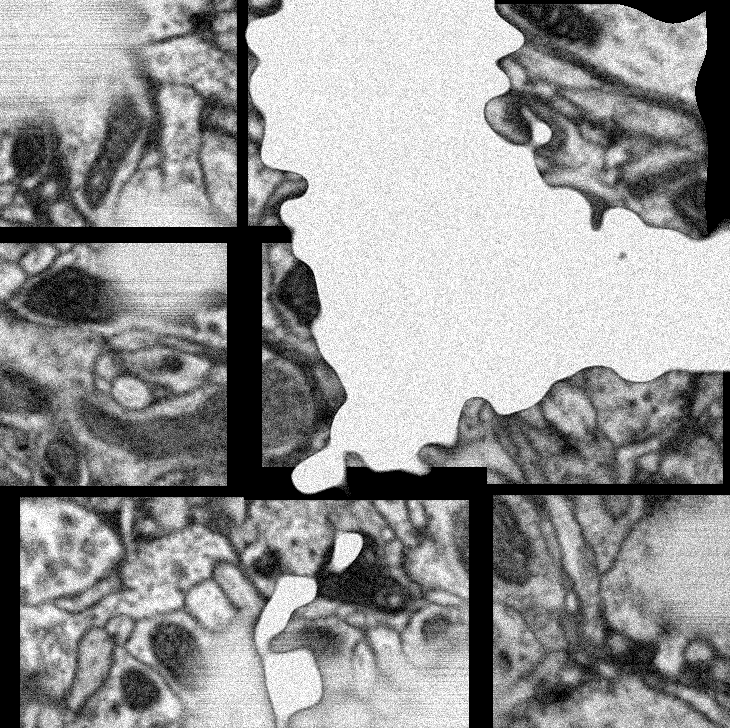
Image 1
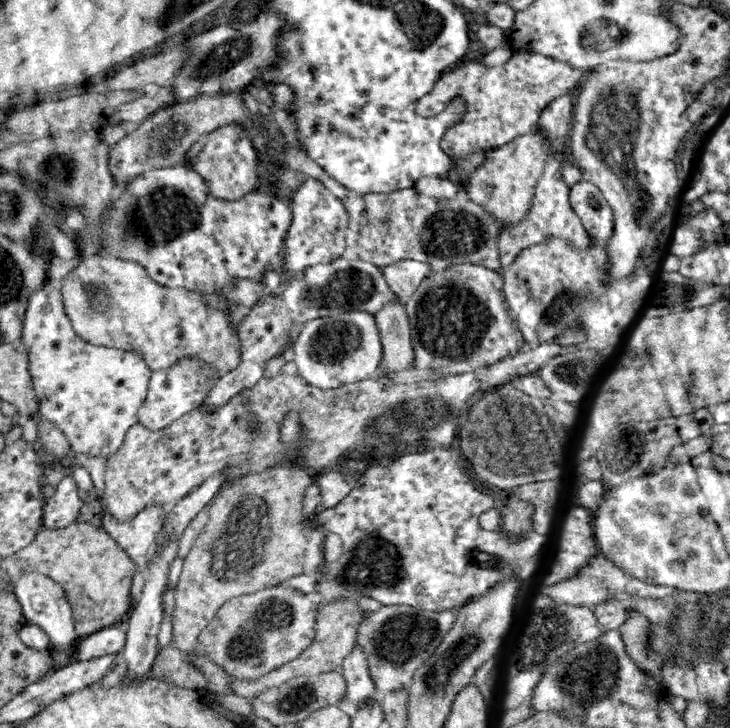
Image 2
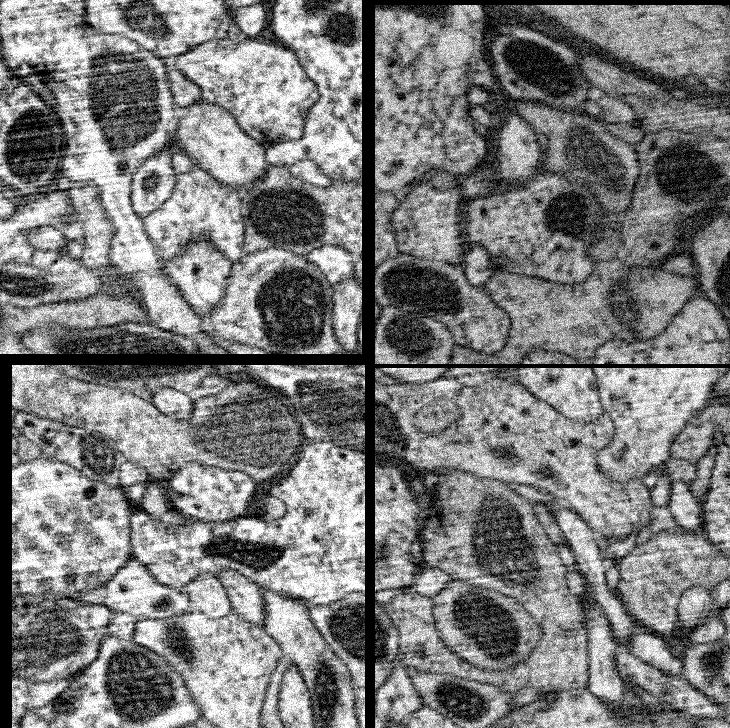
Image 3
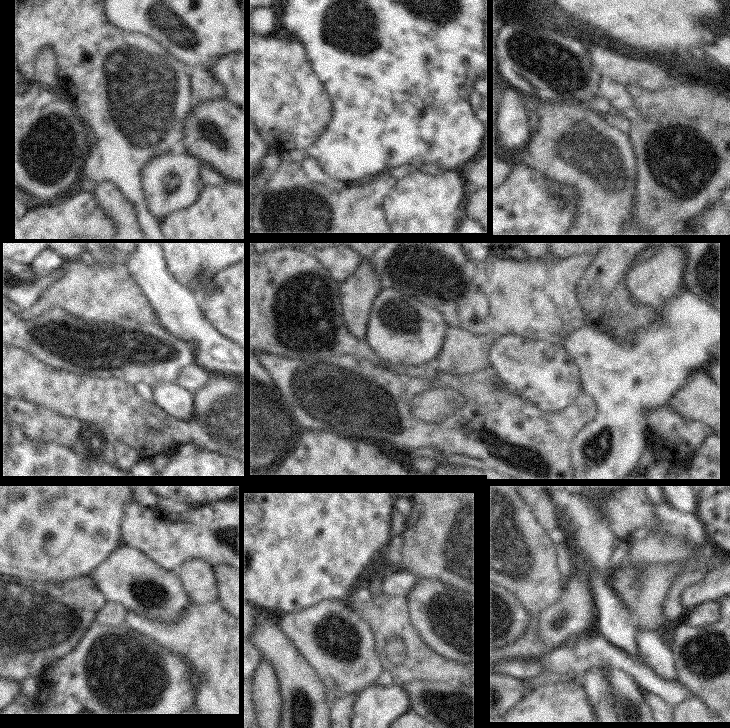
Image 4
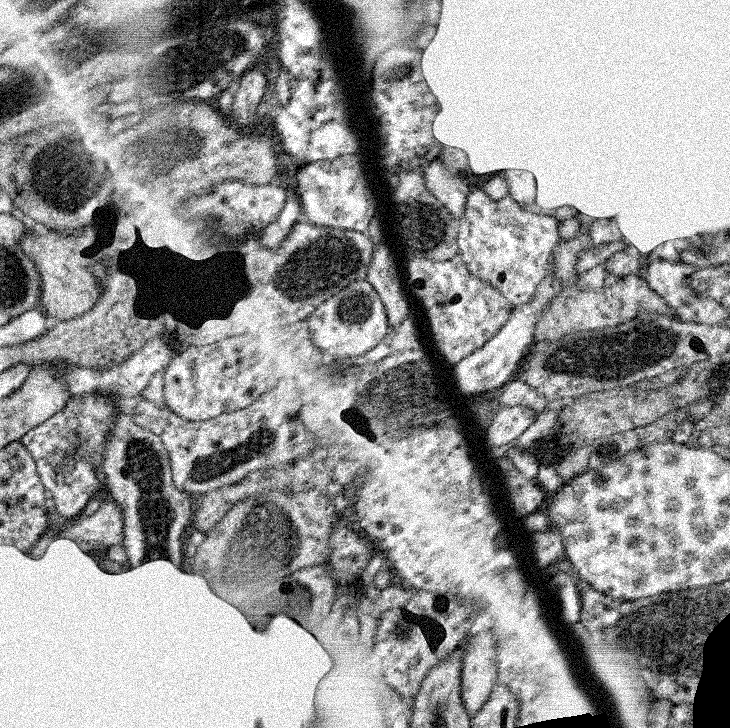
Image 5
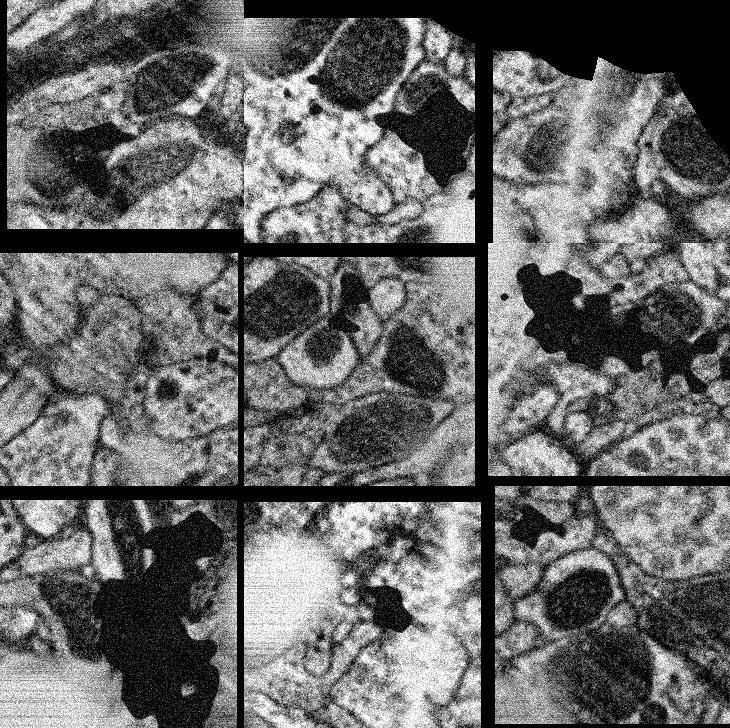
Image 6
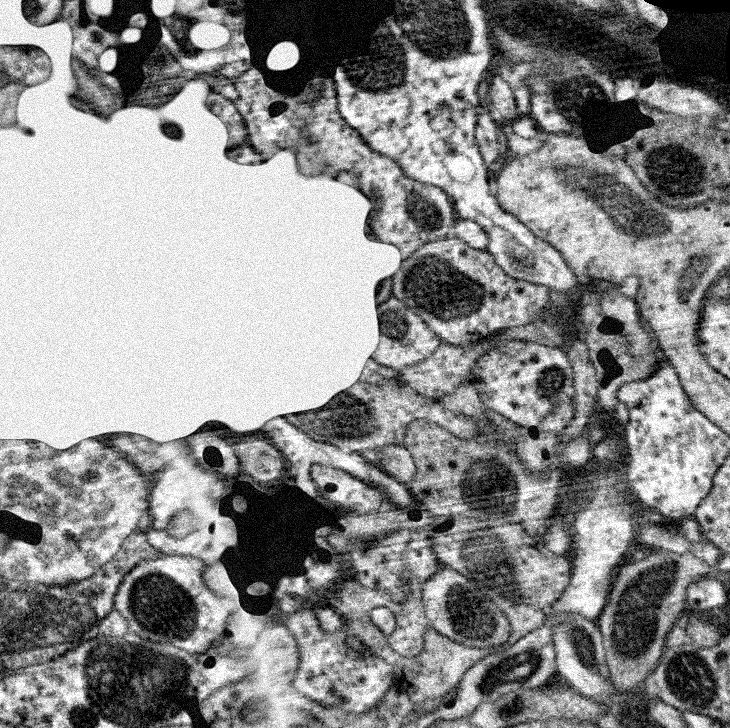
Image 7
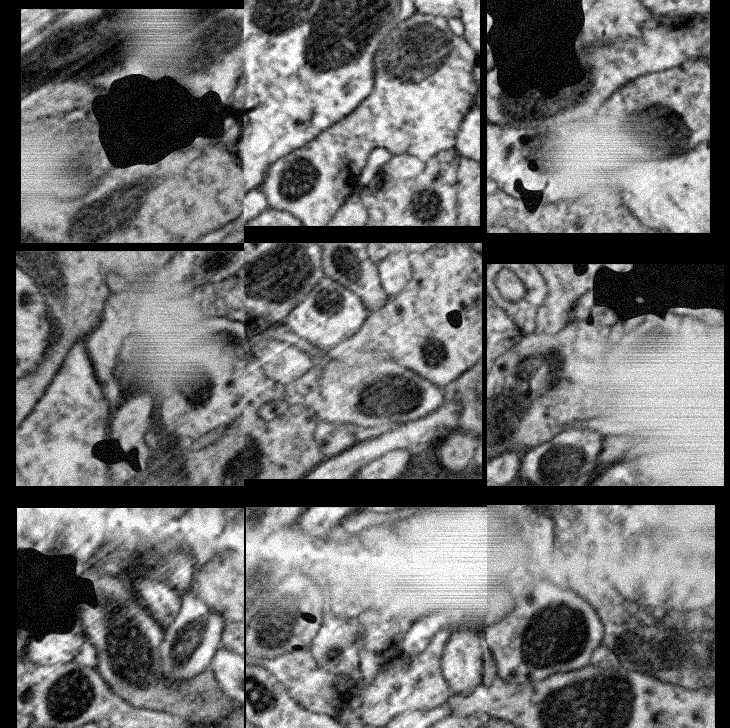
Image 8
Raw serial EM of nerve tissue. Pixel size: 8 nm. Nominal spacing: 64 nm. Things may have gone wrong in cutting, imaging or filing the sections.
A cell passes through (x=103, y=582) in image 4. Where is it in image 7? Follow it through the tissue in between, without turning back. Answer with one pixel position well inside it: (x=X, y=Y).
(x=162, y=598)

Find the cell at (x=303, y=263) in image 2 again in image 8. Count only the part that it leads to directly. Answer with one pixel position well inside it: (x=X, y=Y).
(x=423, y=75)

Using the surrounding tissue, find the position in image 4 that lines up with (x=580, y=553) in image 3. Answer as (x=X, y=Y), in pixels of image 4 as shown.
(x=573, y=543)

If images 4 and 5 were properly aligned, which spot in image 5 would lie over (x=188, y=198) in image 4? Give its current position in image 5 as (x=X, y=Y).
(x=530, y=203)

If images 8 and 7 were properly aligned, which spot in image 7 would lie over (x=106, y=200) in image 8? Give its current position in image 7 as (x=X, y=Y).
(x=639, y=201)

